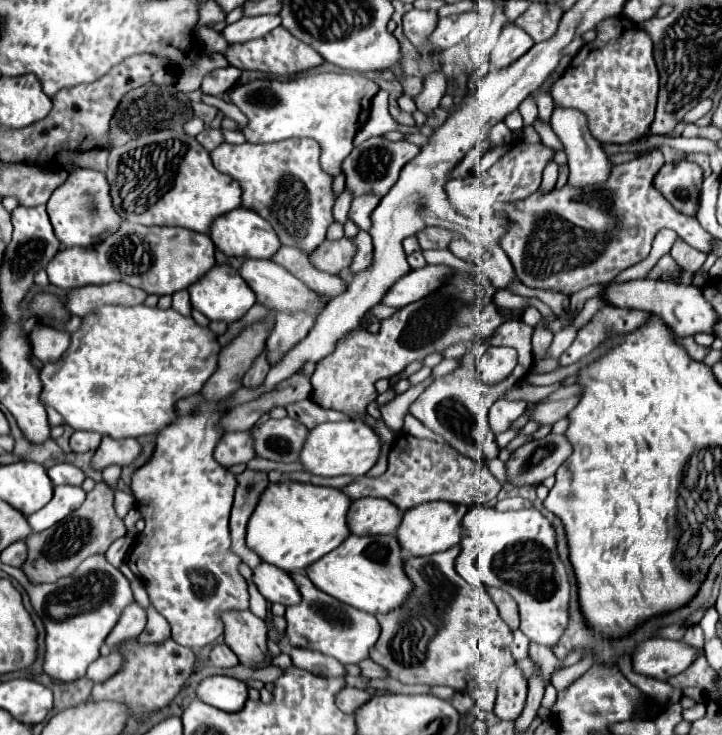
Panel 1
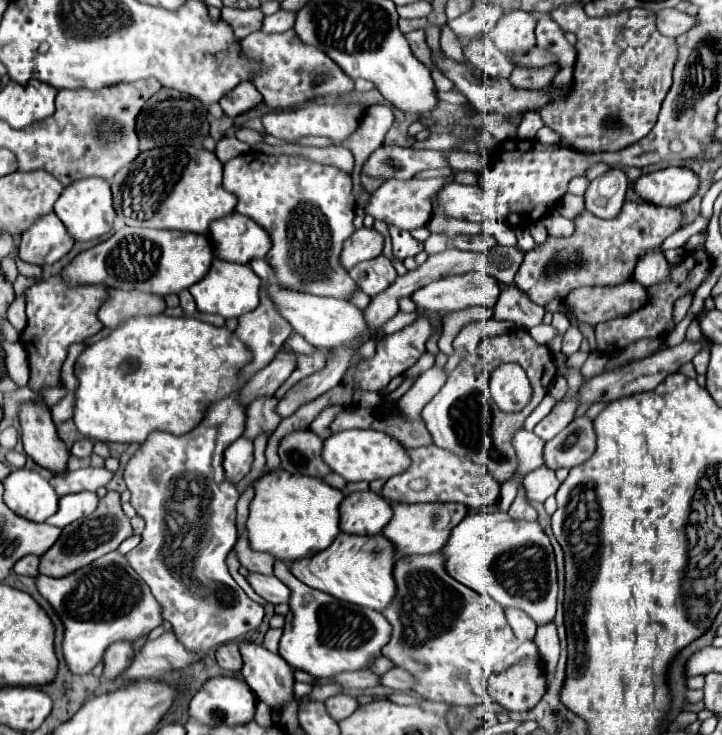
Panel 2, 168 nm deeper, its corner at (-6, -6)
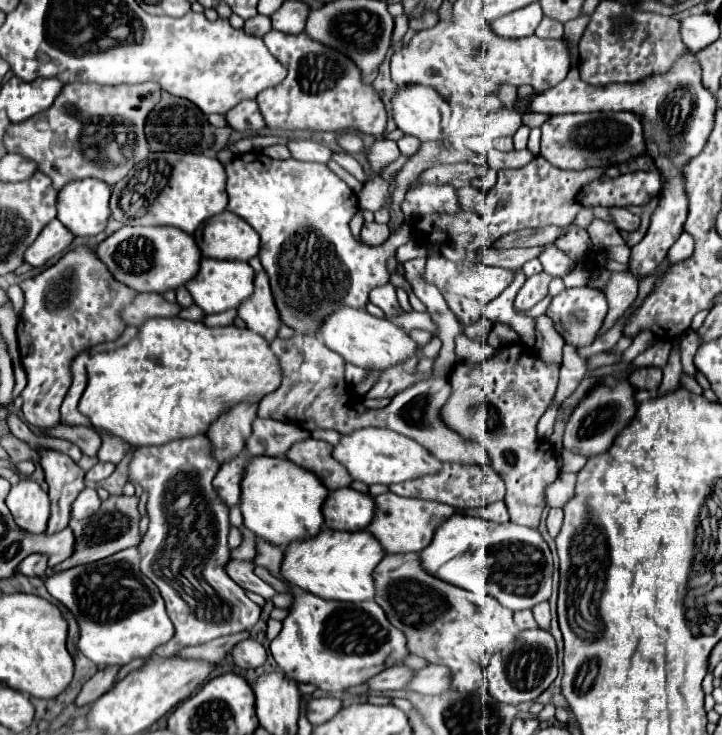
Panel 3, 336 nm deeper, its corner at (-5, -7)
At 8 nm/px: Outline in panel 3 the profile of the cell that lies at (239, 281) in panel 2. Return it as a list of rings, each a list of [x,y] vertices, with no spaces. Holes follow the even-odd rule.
[[[202,259],[198,275],[194,275],[186,289],[190,291],[194,303],[206,313],[222,313],[226,309],[236,309],[254,291],[254,269],[246,261],[210,261]]]

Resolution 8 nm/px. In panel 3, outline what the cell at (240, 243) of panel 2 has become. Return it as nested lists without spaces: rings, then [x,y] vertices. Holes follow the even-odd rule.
[[[224,211],[202,223],[194,233],[202,257],[248,261],[258,255],[258,233],[238,215]]]

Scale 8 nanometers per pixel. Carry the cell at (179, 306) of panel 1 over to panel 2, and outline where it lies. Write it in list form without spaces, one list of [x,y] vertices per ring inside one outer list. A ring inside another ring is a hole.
[[[183,290],[183,292],[179,294],[179,298],[181,298],[181,308],[183,308],[183,312],[185,312],[187,316],[193,316],[193,314],[197,312],[197,306],[195,306],[195,300],[193,300],[193,296],[189,294],[189,290]]]

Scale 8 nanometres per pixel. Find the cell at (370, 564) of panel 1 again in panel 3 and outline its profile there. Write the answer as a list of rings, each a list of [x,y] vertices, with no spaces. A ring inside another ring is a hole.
[[[322,529],[314,541],[302,541],[302,545],[288,545],[280,575],[306,593],[322,599],[336,601],[366,601],[374,597],[372,571],[382,561],[384,551],[380,543],[368,531],[332,531]]]

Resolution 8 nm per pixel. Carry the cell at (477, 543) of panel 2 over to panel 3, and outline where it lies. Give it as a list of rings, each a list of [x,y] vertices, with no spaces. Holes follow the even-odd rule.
[[[454,513],[434,535],[434,541],[420,553],[420,565],[426,573],[472,593],[488,591],[512,611],[532,609],[550,599],[552,553],[536,529]]]

